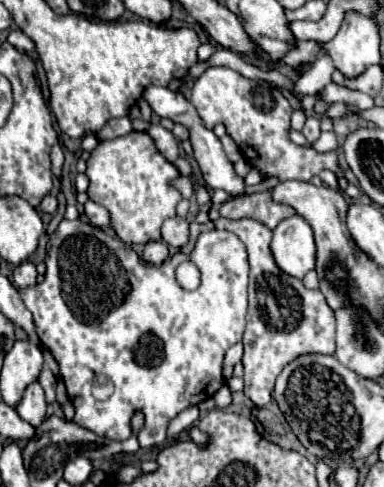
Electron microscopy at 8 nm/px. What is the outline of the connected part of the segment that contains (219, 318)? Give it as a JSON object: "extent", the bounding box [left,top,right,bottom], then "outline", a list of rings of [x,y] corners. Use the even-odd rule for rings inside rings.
{"extent":[20,220,248,448],"outline":[[[62,220],[58,230],[50,236],[50,242],[48,242],[48,256],[46,256],[46,278],[42,284],[36,284],[36,286],[28,286],[28,288],[22,288],[20,290],[20,298],[22,302],[26,304],[26,308],[32,312],[34,316],[34,322],[36,322],[36,328],[38,328],[38,336],[42,340],[42,344],[52,352],[52,356],[56,358],[58,366],[60,366],[60,376],[66,384],[66,392],[68,392],[68,398],[70,402],[74,404],[76,408],[76,416],[74,416],[74,422],[96,432],[98,436],[106,436],[106,438],[112,438],[112,440],[126,440],[132,436],[132,430],[130,430],[130,418],[134,414],[134,410],[142,410],[144,416],[146,416],[146,424],[142,428],[142,432],[138,434],[138,442],[142,448],[152,448],[152,446],[160,446],[164,440],[166,440],[166,426],[168,422],[180,414],[182,410],[186,410],[188,406],[196,406],[200,402],[204,402],[206,398],[214,396],[216,390],[224,384],[224,376],[222,376],[222,360],[224,360],[224,354],[226,350],[240,342],[242,340],[242,332],[244,332],[244,316],[246,316],[246,308],[248,308],[248,300],[246,300],[246,288],[248,288],[248,254],[246,254],[246,248],[244,248],[244,242],[228,232],[228,230],[208,230],[208,232],[202,232],[196,240],[196,246],[192,250],[192,254],[188,256],[188,260],[192,260],[200,274],[202,274],[202,284],[196,292],[188,292],[184,290],[178,282],[176,282],[176,276],[174,276],[174,270],[180,262],[184,262],[186,256],[182,252],[176,252],[174,256],[166,258],[160,266],[156,264],[146,264],[142,260],[142,256],[128,244],[124,244],[118,236],[114,234],[106,234],[104,230],[88,224],[86,220]],[[104,374],[106,378],[112,380],[114,384],[114,394],[108,398],[108,400],[96,400],[92,396],[92,384],[94,384],[94,378]]]}

